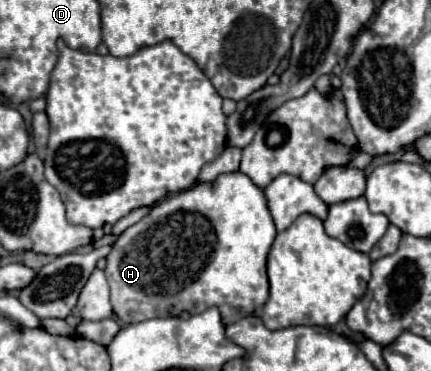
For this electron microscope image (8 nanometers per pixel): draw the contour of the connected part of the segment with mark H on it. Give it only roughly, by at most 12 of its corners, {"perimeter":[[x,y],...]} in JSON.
{"perimeter":[[240,171],[156,204],[106,257],[122,323],[268,299],[278,231]]}

